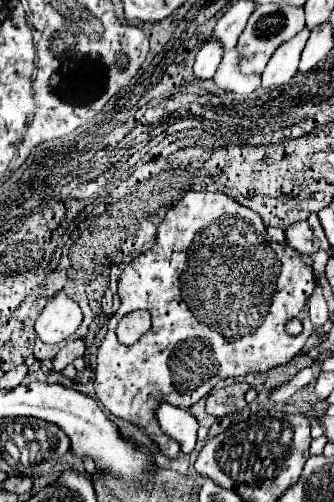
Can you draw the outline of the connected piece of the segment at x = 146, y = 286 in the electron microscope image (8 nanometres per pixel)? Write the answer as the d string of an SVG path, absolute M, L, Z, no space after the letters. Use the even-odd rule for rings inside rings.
M189 191L165 215L157 229L155 245L133 259L119 277L119 309L109 319L107 333L97 345L95 359L95 393L97 399L115 417L125 419L143 429L167 457L179 455L179 443L163 435L155 419L159 403L182 404L181 393L205 397L219 381L227 377L243 377L247 373L265 373L277 365L287 365L311 335L307 301L315 289L313 269L287 245L271 243L261 217L249 207L237 203L223 193ZM135 309L151 311L151 329L133 345L121 345L115 337L115 327L123 315ZM291 317L303 321L303 331L297 337L285 333L285 323Z

